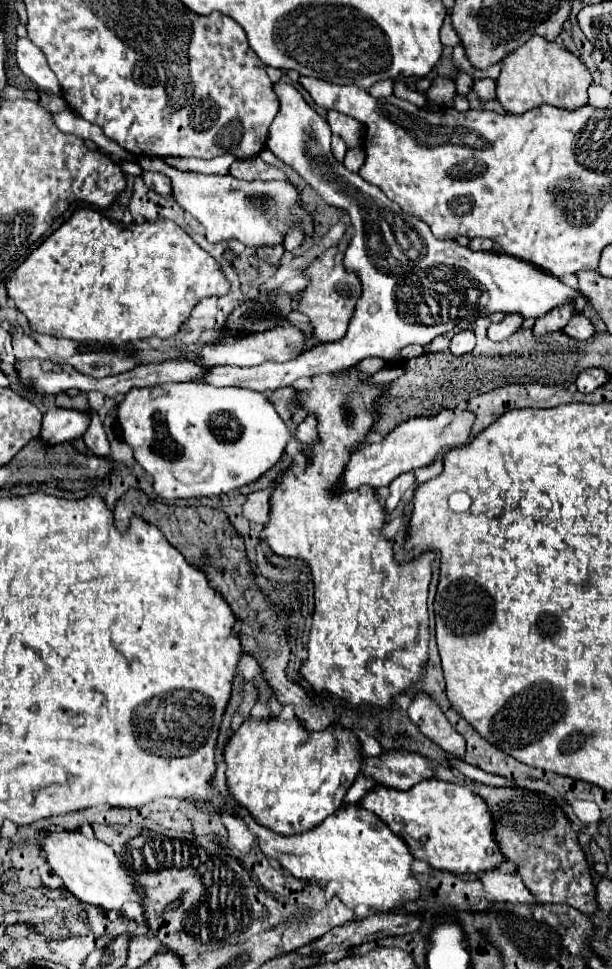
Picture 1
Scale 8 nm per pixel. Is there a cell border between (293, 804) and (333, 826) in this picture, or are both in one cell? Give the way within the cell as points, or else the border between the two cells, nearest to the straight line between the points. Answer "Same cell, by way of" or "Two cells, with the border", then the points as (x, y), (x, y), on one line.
Two cells, with the border (259, 823), (271, 829), (274, 833), (279, 833), (283, 836), (294, 836), (318, 828), (318, 825), (321, 825), (330, 815), (336, 814), (343, 804)

